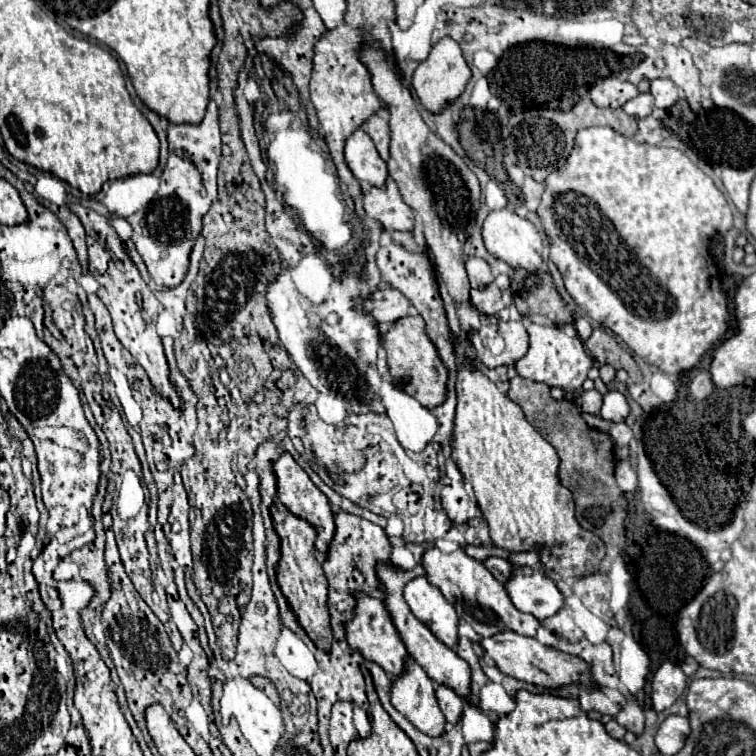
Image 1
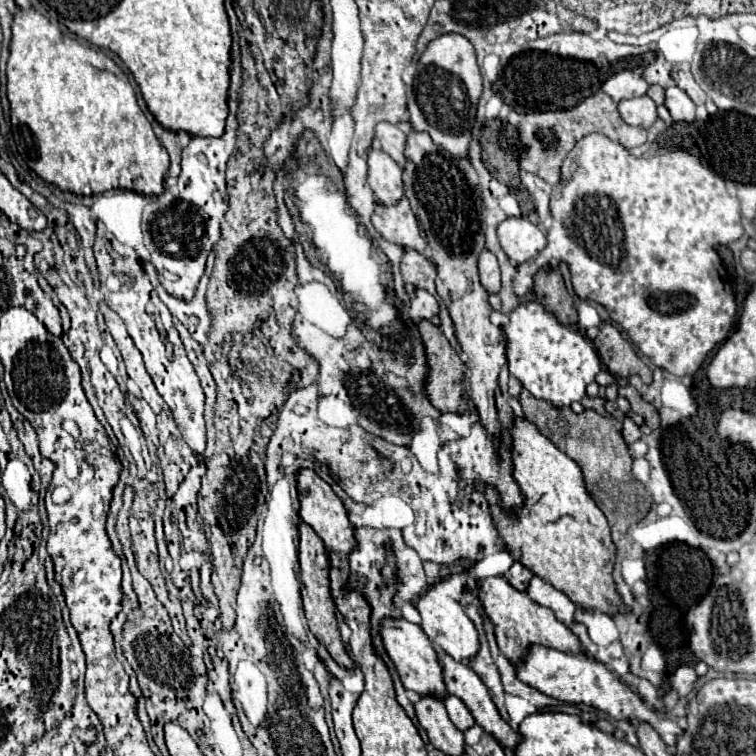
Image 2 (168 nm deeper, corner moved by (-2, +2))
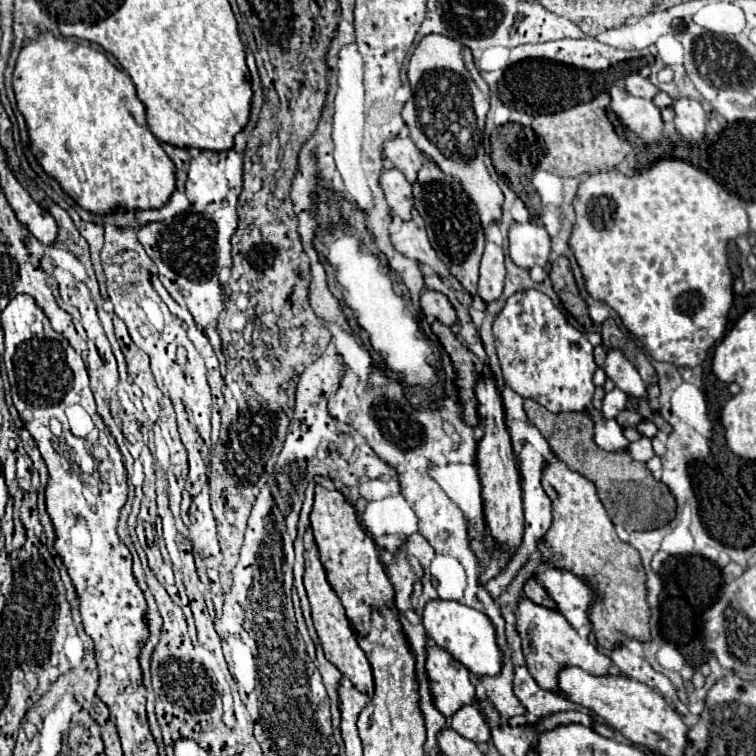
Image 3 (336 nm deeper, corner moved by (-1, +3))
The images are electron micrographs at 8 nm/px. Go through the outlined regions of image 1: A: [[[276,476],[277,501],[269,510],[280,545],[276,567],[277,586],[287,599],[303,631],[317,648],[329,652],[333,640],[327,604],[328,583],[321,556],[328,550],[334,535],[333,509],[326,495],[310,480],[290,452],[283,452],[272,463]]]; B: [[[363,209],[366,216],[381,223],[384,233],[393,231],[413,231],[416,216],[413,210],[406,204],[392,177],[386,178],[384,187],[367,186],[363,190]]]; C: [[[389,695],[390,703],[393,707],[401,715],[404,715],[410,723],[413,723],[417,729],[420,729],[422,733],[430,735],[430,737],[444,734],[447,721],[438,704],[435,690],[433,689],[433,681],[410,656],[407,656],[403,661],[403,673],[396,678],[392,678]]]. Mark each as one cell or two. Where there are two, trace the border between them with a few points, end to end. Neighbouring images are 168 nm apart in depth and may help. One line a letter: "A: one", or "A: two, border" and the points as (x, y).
A: two, border (276, 501), (281, 502), (291, 512), (303, 518), (315, 530), (314, 546), (320, 556)
B: one
C: one

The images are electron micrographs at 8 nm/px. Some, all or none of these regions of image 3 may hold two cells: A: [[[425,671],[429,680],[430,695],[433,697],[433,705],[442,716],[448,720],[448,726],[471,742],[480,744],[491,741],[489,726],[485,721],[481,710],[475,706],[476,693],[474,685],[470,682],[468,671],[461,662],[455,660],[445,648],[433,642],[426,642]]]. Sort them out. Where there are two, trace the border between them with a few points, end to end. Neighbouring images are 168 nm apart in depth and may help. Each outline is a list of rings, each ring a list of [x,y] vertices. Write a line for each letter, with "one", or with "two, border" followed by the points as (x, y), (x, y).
A: two, border (474, 703), (463, 704), (448, 720)

